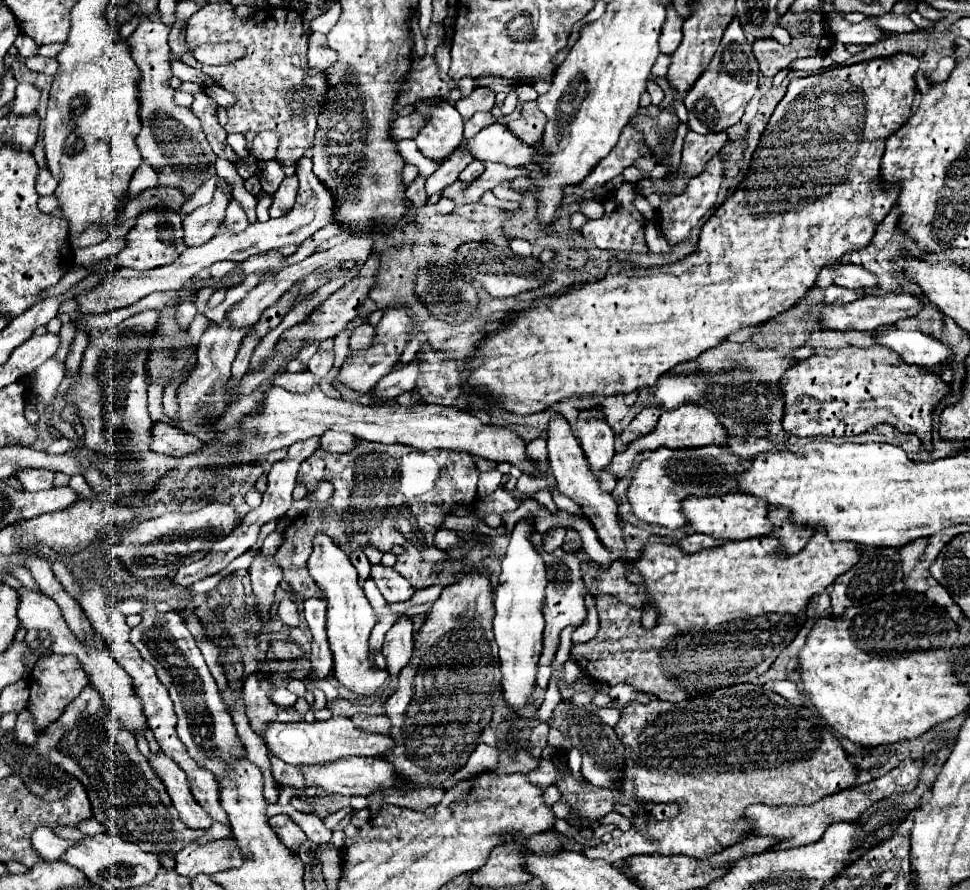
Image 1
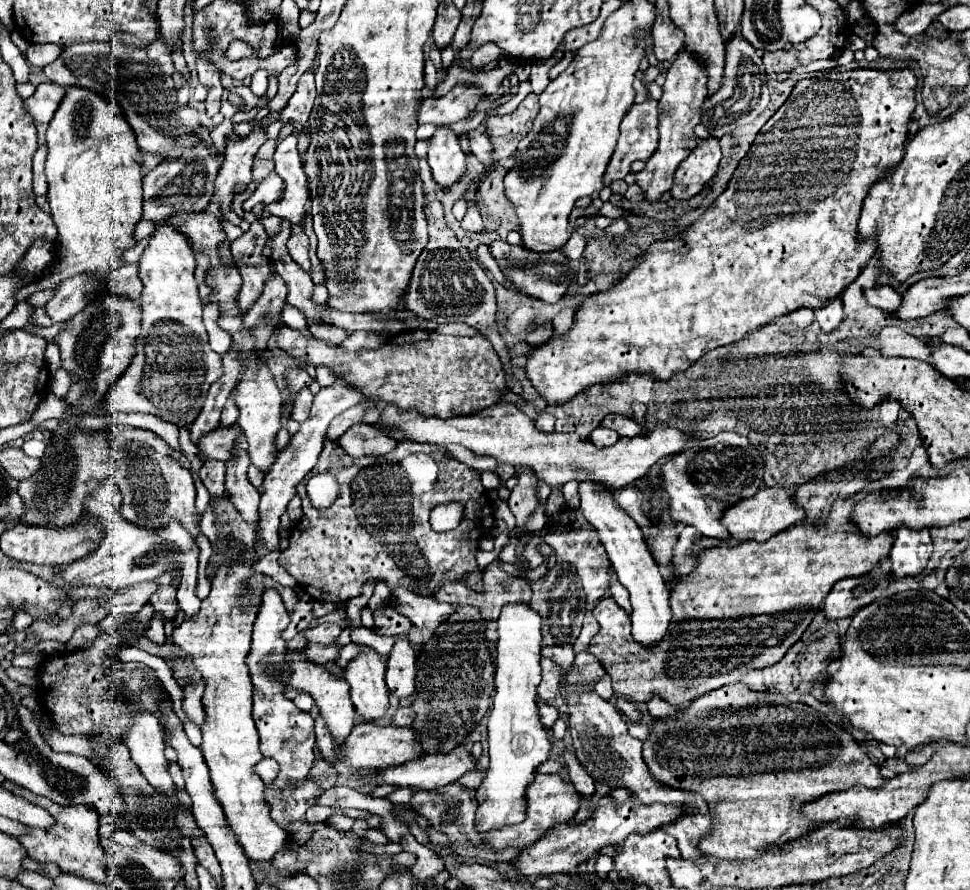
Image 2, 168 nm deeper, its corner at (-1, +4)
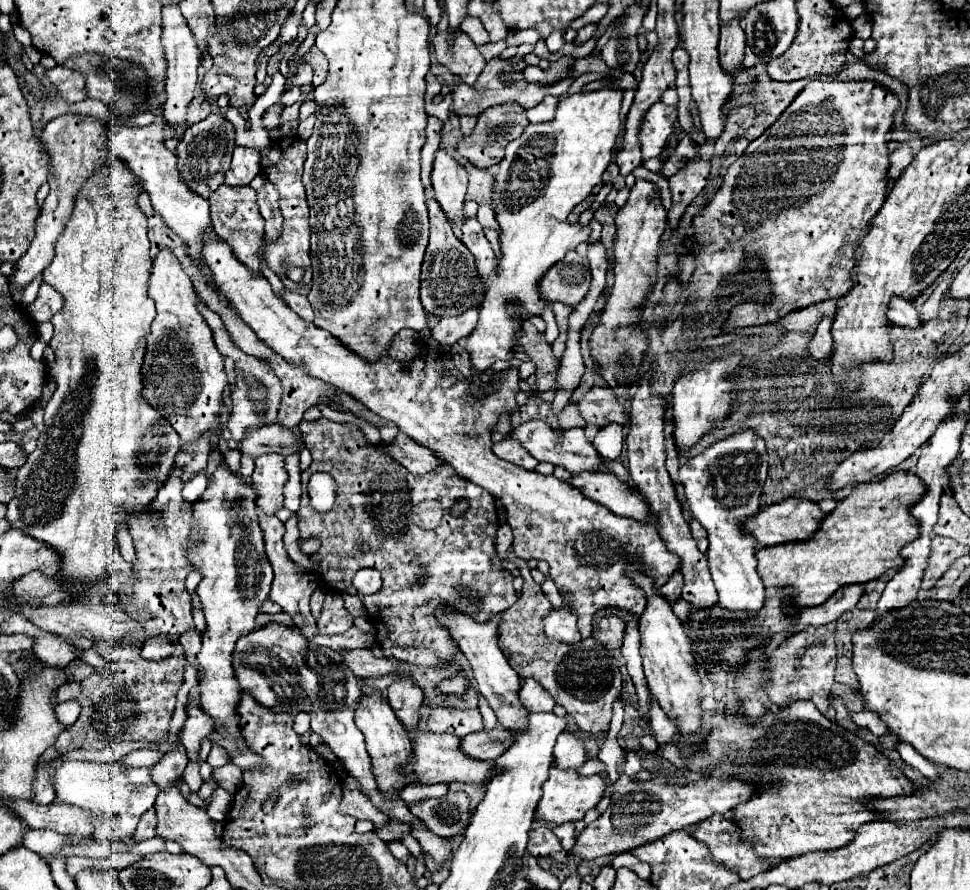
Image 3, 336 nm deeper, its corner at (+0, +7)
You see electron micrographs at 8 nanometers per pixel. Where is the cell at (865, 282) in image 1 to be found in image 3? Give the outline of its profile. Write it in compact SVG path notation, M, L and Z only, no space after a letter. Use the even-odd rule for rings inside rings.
M894 296L888 304L888 320L892 324L900 324L900 326L910 326L910 328L916 328L920 324L920 316L916 312L916 308L900 298L900 296Z

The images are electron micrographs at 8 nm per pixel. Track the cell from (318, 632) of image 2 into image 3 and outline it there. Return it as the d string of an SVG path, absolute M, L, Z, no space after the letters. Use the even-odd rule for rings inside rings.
M328 594L322 614L316 620L316 632L318 634L342 634L352 626L354 618L352 614L344 608L344 600L340 594Z

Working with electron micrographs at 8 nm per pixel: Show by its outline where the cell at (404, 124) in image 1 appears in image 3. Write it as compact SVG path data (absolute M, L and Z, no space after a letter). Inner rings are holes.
M492 58L486 64L486 68L482 70L482 74L478 76L474 86L460 82L460 78L456 80L454 92L452 92L452 112L456 116L478 116L482 110L496 106L496 104L506 104L508 100L524 104L526 108L532 108L532 106L540 104L546 94L554 94L554 96L564 94L570 88L570 84L572 84L570 78L564 78L554 86L542 86L542 84L536 84L536 82L528 84L528 82L524 82L522 70L518 70L516 64L506 64L506 60L502 60L502 58Z

